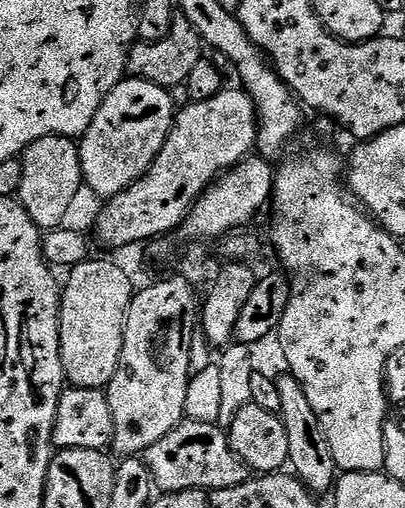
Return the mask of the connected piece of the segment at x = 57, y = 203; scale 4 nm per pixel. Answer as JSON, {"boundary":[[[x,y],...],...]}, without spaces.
{"boundary":[[[49,135],[30,144],[21,160],[22,184],[17,198],[23,209],[40,229],[63,226],[67,222],[66,214],[69,213],[78,190],[83,190],[84,187],[78,143],[73,139],[66,139],[63,135]]]}

